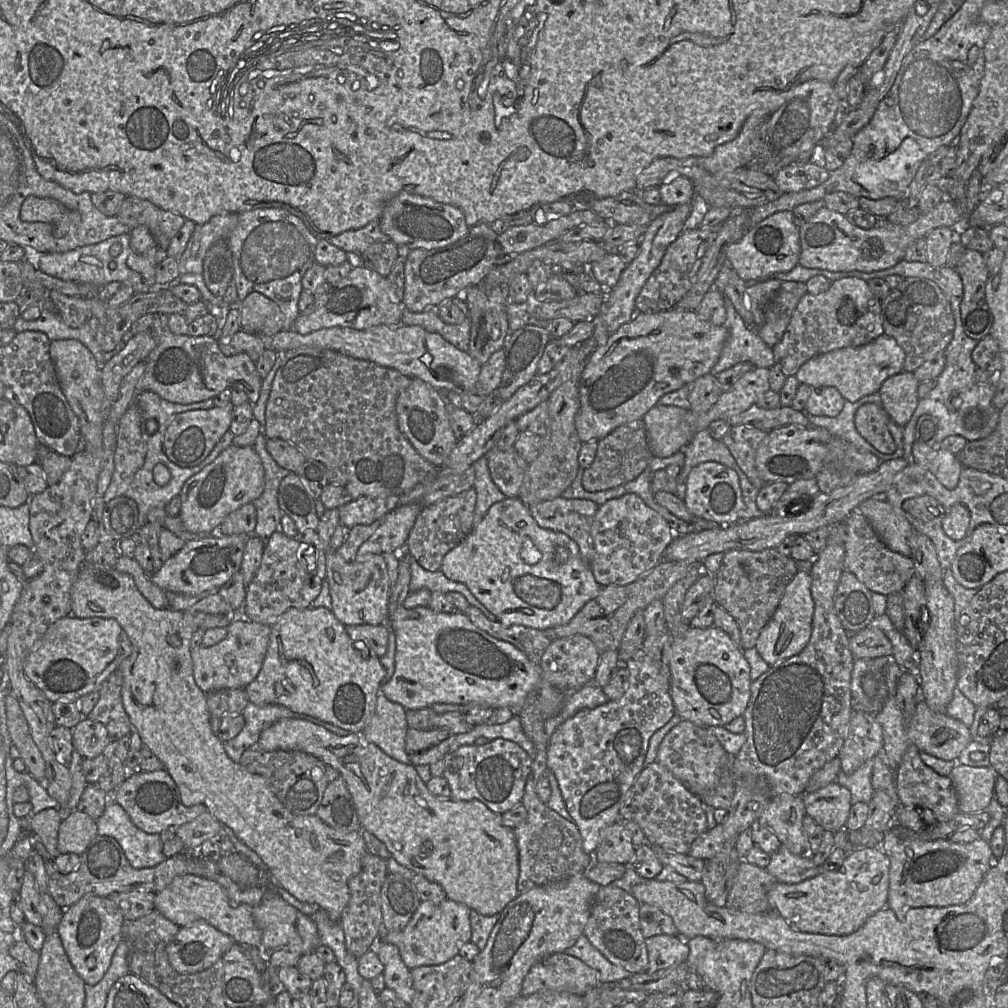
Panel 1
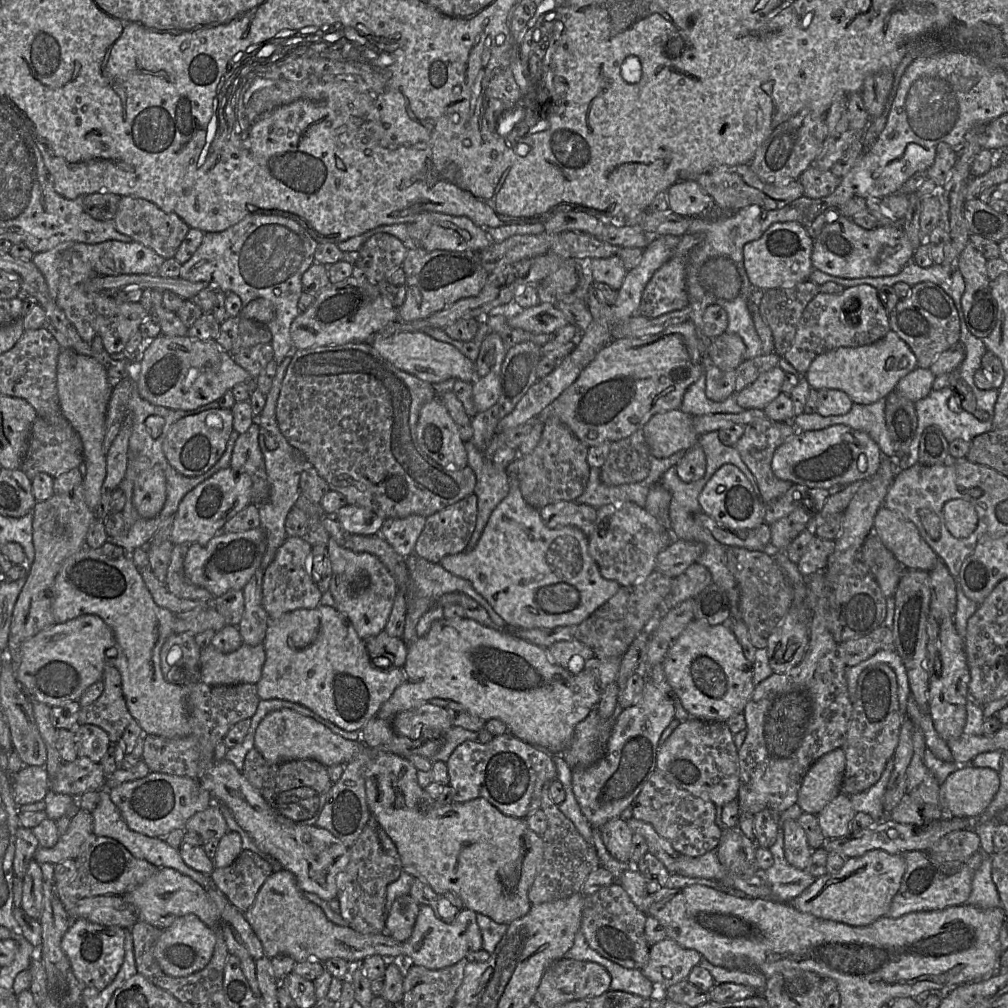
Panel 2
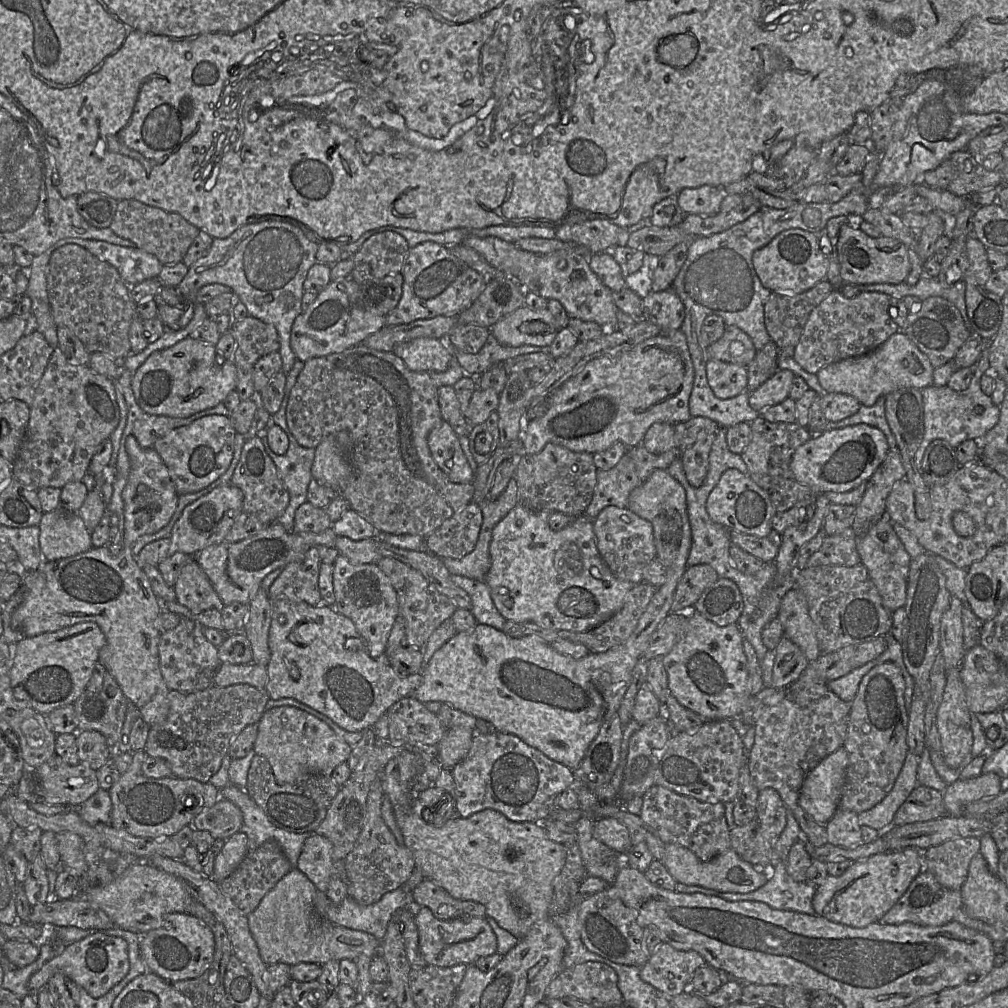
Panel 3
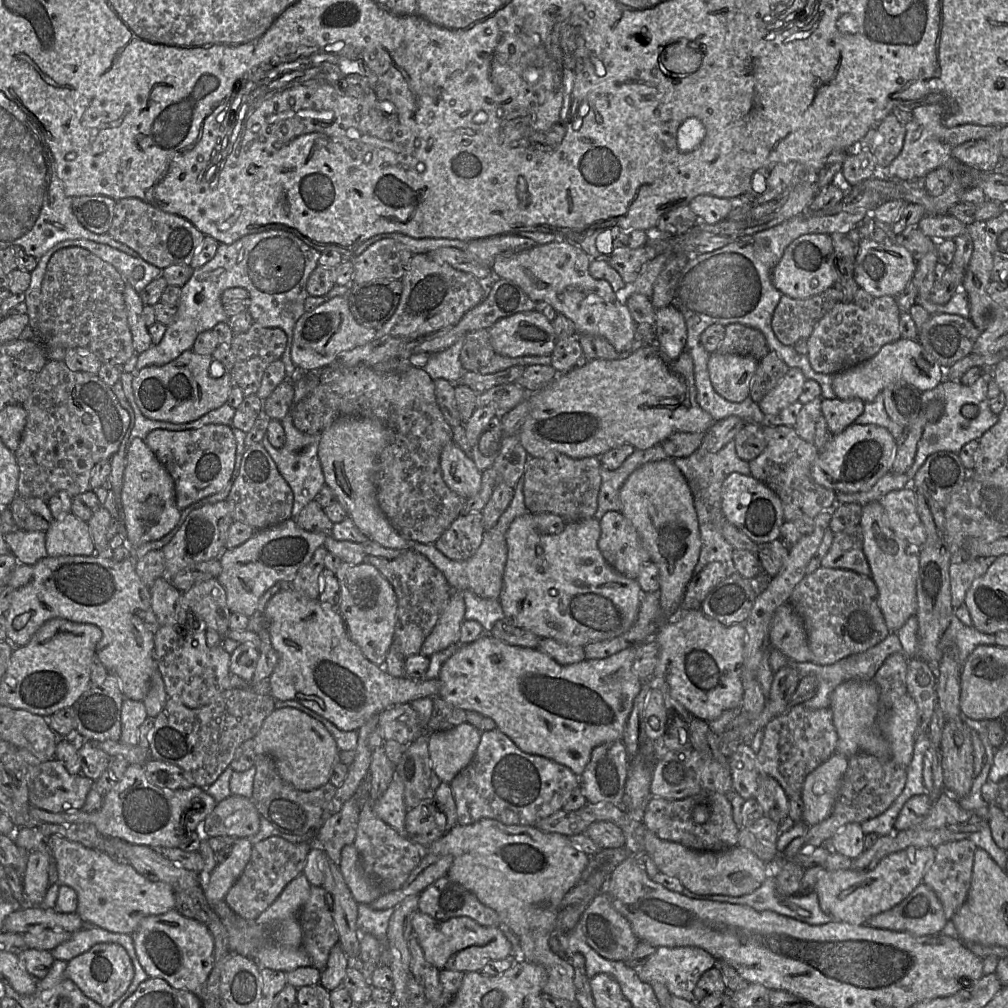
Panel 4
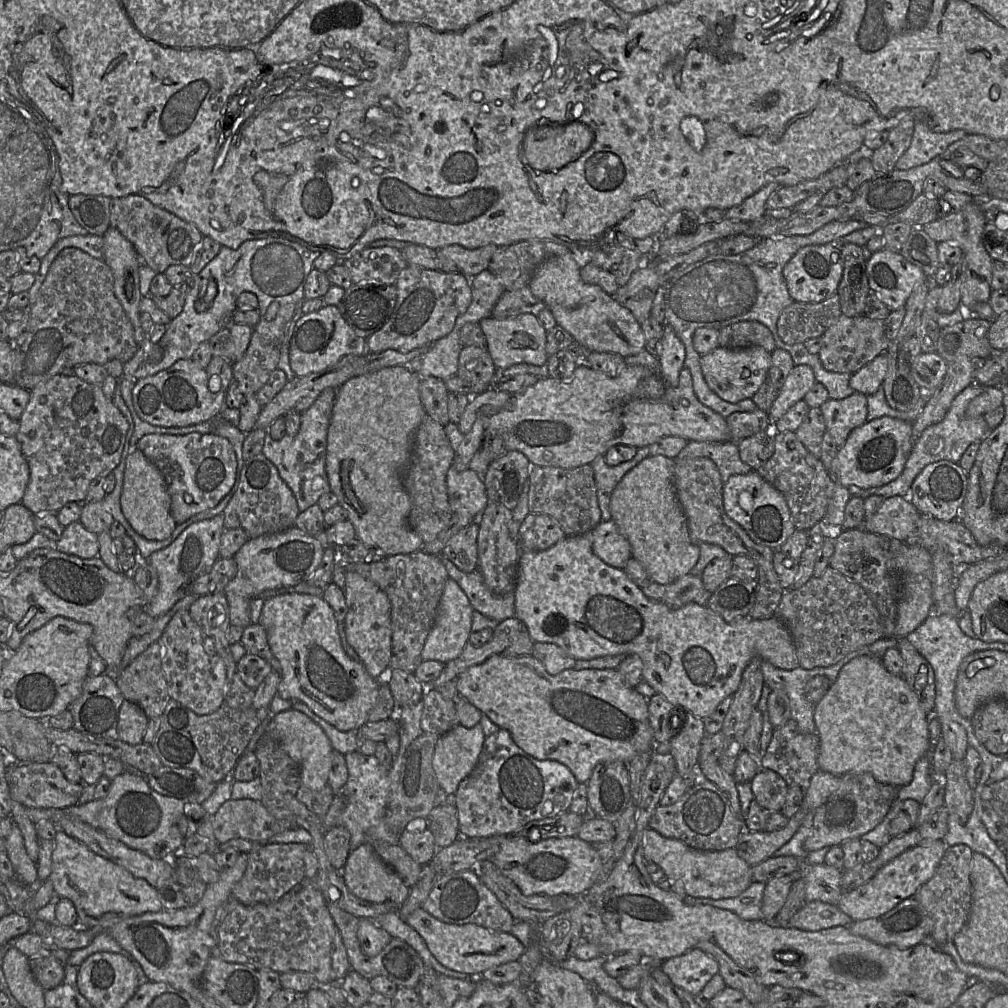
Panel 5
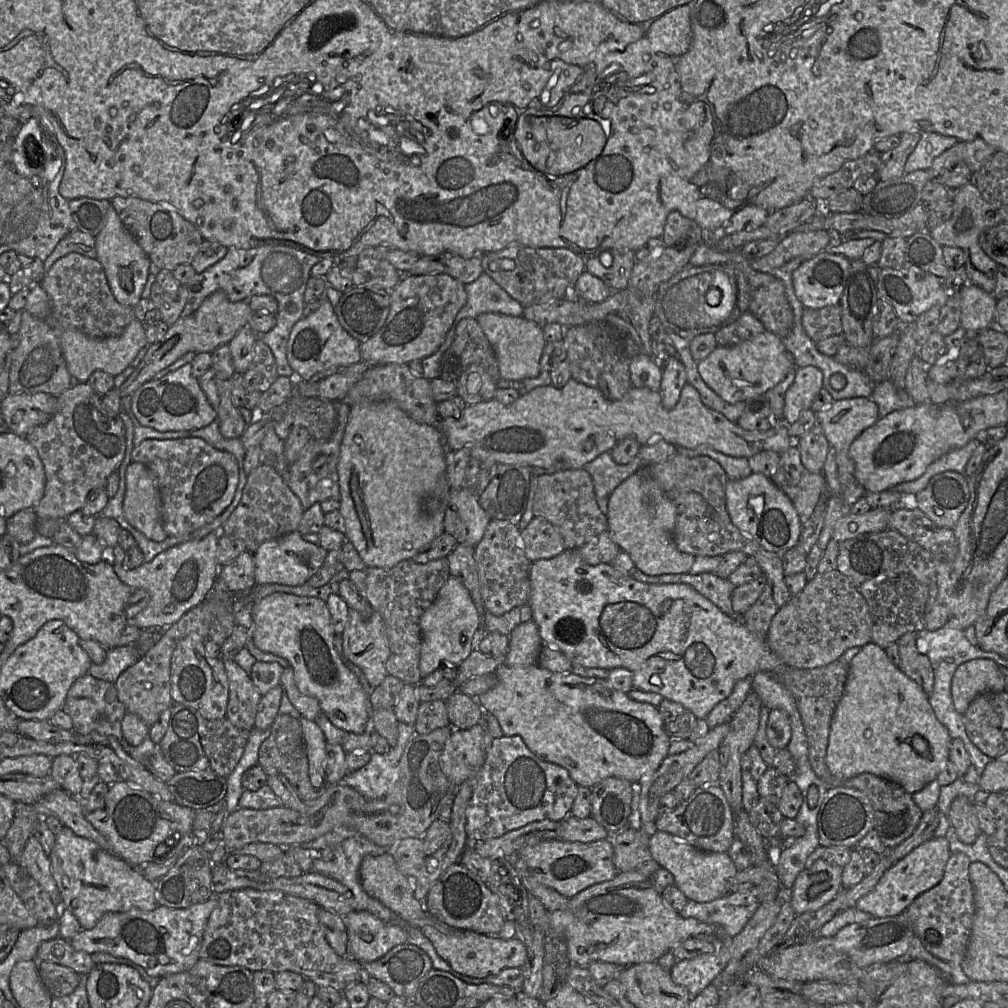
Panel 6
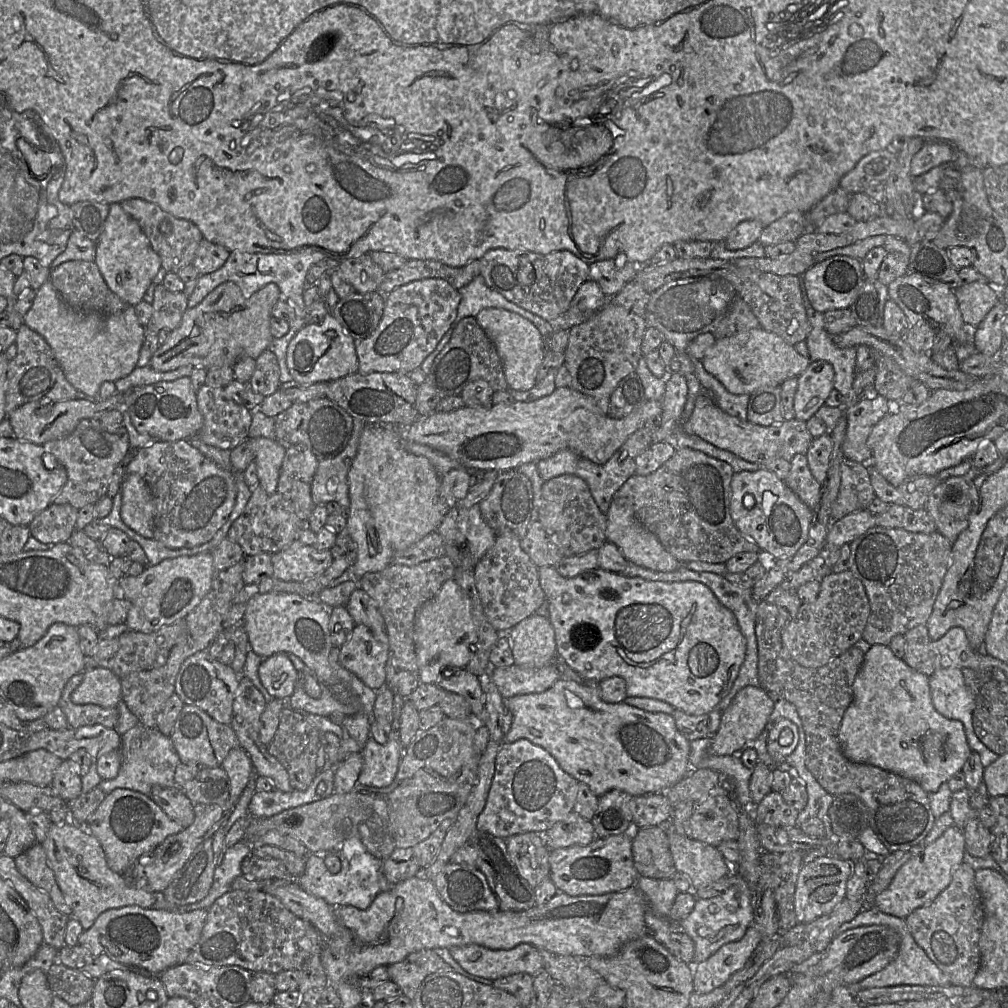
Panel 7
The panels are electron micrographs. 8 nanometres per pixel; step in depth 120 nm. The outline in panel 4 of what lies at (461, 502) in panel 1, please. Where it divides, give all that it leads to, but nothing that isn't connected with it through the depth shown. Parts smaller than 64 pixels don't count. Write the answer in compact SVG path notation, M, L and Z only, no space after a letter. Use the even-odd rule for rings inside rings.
M481 512L459 515L434 545L451 560L467 560L481 546L484 532Z

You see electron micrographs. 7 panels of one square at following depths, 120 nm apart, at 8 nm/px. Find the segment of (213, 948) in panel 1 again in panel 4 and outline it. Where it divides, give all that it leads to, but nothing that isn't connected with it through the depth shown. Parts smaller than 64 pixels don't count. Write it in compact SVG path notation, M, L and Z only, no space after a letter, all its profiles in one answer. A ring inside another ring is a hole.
M173 909L161 915L145 917L132 938L139 963L148 977L163 979L172 987L199 997L213 968L213 940L202 923Z

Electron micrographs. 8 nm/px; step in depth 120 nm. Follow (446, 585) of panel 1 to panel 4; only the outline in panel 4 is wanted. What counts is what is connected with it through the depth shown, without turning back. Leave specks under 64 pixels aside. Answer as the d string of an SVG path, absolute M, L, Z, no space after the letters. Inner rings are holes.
M469 590L461 593L465 601L465 619L478 621L485 632L489 633L496 622L506 618L499 599L482 598Z

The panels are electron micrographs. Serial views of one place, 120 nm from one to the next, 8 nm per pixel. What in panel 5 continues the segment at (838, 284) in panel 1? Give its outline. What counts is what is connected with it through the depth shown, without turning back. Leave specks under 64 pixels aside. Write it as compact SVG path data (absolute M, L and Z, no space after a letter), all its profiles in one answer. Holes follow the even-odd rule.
M865 315L856 317L839 316L821 336L822 345L818 352L823 367L830 372L853 374L872 361L879 354L886 352L891 341L884 334L884 321L870 319Z

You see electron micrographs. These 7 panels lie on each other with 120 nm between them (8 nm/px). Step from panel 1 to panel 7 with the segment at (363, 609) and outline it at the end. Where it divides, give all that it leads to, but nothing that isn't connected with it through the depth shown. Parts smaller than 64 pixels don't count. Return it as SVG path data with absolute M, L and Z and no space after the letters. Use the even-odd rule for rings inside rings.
M356 624L340 648L339 663L374 691L386 685L389 648L373 636L369 628Z

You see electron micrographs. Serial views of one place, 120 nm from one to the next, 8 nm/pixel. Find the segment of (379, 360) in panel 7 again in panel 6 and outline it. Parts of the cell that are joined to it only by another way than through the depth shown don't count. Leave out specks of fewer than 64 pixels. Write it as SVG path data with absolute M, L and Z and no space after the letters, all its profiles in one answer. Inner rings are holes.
M402 275L399 283L390 291L391 307L384 325L374 336L361 343L361 360L370 367L386 364L408 365L413 360L422 360L432 355L444 342L456 315L467 302L465 284L450 275Z

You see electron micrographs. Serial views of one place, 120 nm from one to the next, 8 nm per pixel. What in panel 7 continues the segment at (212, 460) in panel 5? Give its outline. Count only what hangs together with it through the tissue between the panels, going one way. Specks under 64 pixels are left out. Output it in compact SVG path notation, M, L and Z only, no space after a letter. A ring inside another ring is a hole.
M186 439L156 442L139 449L128 473L140 475L154 497L153 539L168 548L191 548L209 542L228 520L237 488L232 472L220 468Z

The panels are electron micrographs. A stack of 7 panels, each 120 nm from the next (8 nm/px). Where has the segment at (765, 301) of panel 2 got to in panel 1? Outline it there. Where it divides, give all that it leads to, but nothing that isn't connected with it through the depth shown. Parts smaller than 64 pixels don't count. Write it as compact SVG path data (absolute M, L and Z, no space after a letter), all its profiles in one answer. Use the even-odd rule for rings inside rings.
M781 281L781 288L766 307L764 324L758 331L769 347L782 339L799 301L806 293L803 282Z

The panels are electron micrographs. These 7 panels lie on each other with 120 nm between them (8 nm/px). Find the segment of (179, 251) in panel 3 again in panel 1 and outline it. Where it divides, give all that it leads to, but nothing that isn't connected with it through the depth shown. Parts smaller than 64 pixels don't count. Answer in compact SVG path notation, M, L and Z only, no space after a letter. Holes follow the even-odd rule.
M126 197L116 217L130 229L137 226L147 227L157 246L163 251L167 250L186 220L179 214L163 210L148 200L136 197Z

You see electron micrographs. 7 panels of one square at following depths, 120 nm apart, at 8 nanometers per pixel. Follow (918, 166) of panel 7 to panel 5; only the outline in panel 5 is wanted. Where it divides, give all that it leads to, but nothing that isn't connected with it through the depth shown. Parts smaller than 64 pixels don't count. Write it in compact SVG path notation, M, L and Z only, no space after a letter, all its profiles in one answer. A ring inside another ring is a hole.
M915 121L911 145L899 158L895 169L908 170L926 164L940 157L952 143L967 134L961 129L939 133L933 131L926 121Z

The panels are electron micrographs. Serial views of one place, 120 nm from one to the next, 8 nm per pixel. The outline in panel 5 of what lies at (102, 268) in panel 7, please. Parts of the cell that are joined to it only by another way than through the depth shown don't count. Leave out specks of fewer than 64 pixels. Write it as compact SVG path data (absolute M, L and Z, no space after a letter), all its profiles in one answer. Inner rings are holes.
M109 227L103 238L103 260L109 266L114 277L114 293L122 305L128 319L132 323L134 330L134 339L138 344L144 343L146 335L140 323L140 310L139 305L141 301L141 294L139 290L139 267L143 263L139 258L133 245L117 230L116 228Z

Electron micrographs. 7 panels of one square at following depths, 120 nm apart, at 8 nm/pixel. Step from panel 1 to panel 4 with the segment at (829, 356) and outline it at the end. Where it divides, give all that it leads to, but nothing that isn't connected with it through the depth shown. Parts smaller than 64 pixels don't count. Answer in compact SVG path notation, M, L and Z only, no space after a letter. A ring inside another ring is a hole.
M901 337L885 344L873 357L833 374L832 389L839 399L860 398L872 402L886 386L898 381L907 382L924 392L932 390L945 379L945 369L917 340Z

